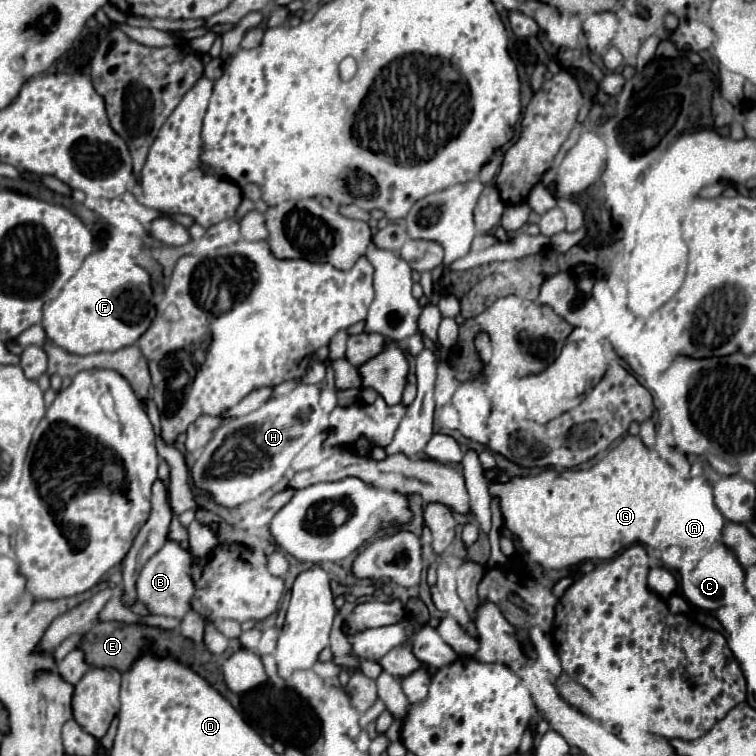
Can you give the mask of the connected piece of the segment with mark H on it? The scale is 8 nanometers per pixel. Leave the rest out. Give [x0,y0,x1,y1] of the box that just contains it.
[192,383,324,507]

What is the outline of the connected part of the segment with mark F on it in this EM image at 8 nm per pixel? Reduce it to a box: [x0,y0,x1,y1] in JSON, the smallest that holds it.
[42,251,156,355]

